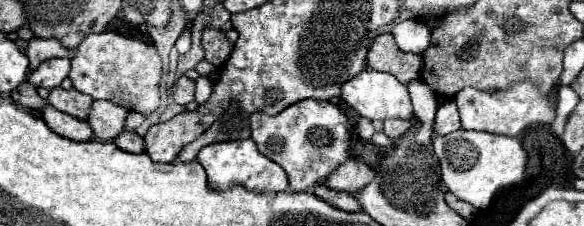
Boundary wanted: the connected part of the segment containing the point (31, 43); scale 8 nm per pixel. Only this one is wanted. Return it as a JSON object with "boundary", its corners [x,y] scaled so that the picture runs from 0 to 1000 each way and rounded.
{"boundary":[[[57,164],[46,181],[46,252],[53,270],[50,305],[60,314],[74,270],[80,261],[91,261],[91,252],[125,252],[125,226],[111,217],[98,173],[67,173],[67,164]]]}

